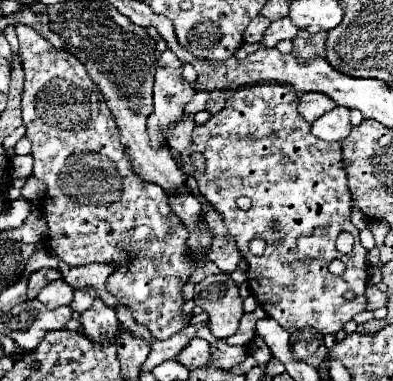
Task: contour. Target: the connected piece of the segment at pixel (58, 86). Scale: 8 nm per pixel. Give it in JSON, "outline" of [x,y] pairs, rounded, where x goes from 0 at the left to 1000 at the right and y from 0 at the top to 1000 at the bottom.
{"outline":[[[46,66],[41,92],[66,197],[56,318],[66,328],[66,360],[81,370],[81,459],[117,486],[102,554],[122,585],[122,659],[178,701],[275,690],[290,711],[270,732],[270,764],[336,816],[346,848],[372,853],[399,892],[422,892],[478,853],[478,832],[463,822],[463,753],[499,706],[473,669],[478,606],[458,591],[458,575],[433,559],[417,496],[361,475],[361,465],[331,444],[331,423],[321,423],[321,402],[310,402],[310,375],[300,370],[290,302],[249,223],[229,213],[214,171],[183,139],[132,123],[76,71]]]}

